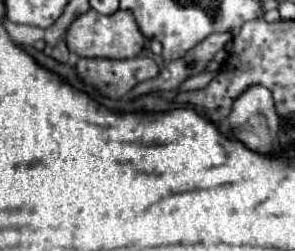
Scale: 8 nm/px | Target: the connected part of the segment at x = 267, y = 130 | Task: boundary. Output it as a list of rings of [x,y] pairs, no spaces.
[[[251,85],[233,101],[231,117],[225,127],[235,139],[243,141],[249,149],[255,149],[261,153],[279,153],[279,141],[277,141],[279,115],[275,113],[271,91],[263,85]]]

